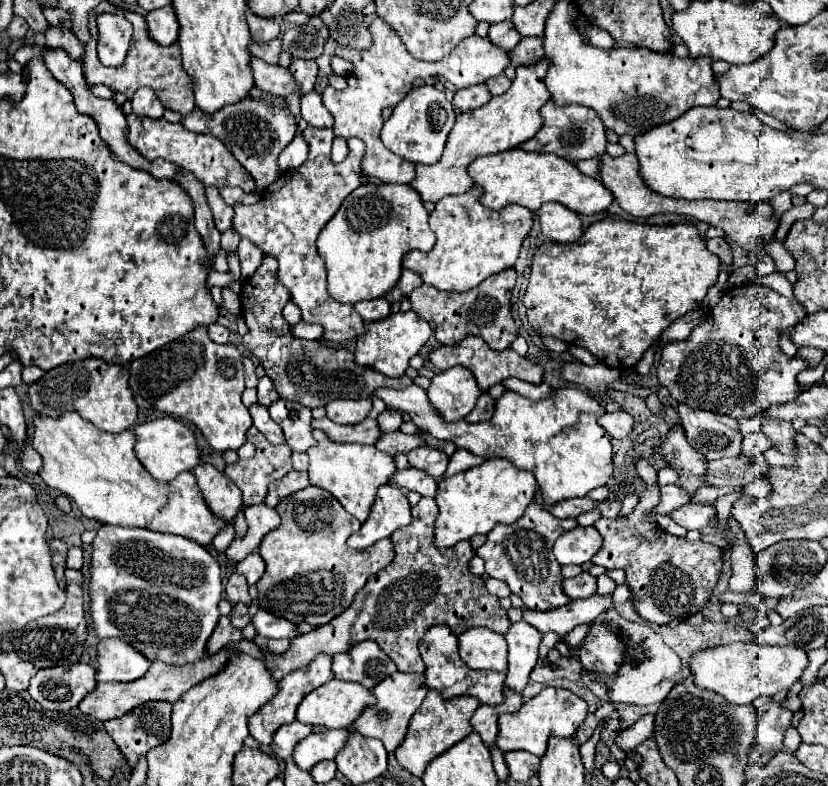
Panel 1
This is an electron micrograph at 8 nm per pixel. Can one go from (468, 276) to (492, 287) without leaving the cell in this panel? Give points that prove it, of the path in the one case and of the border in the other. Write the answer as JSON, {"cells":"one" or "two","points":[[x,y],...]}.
{"cells":"two","points":[[423,282],[442,291],[463,293],[475,289],[482,281],[485,281],[492,275],[497,275],[500,271],[514,268]]}

